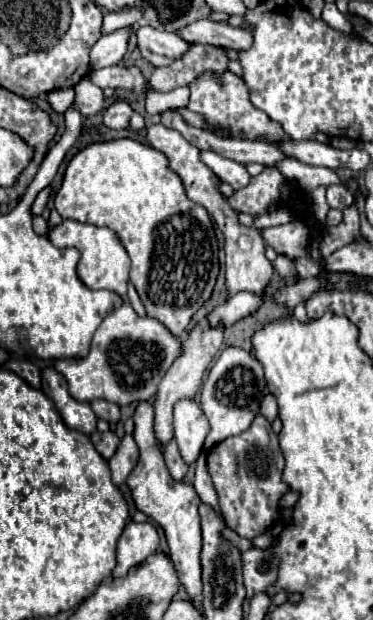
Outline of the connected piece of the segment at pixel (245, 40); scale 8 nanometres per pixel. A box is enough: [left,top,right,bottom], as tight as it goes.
[178,20,252,52]

